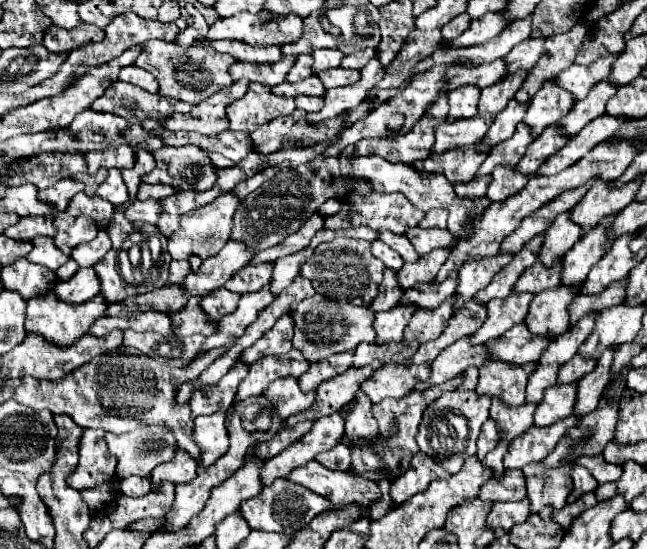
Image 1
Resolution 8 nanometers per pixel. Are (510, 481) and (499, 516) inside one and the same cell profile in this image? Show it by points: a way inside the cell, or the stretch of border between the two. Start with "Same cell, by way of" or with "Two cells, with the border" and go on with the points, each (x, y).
Two cells, with the border (493, 504), (495, 502), (519, 501), (519, 498), (524, 498), (525, 496), (527, 496)

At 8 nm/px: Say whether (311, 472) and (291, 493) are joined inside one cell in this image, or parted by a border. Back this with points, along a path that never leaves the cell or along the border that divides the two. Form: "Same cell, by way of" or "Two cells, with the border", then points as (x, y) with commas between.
Two cells, with the border (287, 478), (298, 485), (303, 485), (306, 489), (317, 494), (317, 496), (325, 497), (328, 501), (331, 501), (331, 504), (335, 505), (335, 508)

